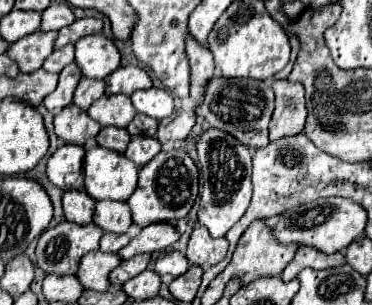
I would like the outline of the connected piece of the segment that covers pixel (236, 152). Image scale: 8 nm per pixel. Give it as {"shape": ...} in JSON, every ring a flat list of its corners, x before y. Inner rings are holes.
{"shape":[[206,129,202,137,196,141,198,151,198,167,202,177,202,191,200,191,200,209,198,221,210,231,212,237,224,237,230,227,244,215,250,197,252,197,252,155,250,149,230,133,220,129]]}

